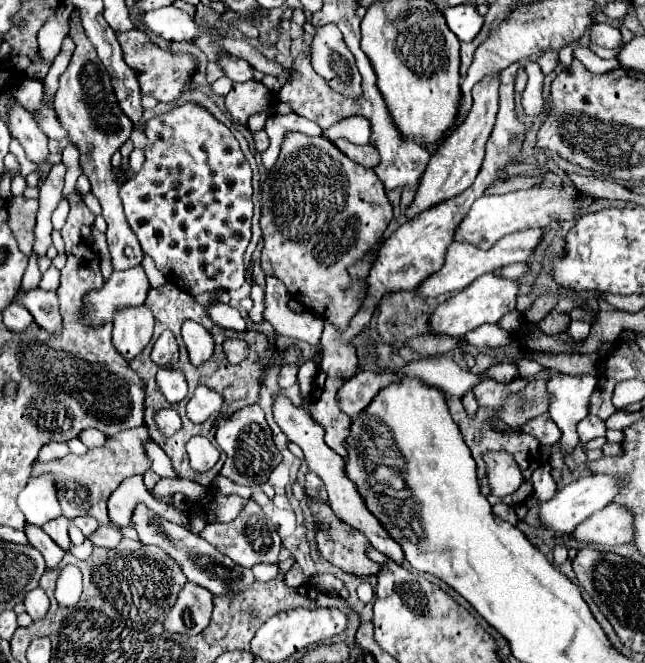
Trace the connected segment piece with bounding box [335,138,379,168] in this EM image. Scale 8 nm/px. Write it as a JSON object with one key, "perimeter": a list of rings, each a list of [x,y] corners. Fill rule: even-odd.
{"perimeter":[[[339,138],[335,142],[335,146],[347,154],[351,160],[359,162],[361,166],[365,168],[373,168],[377,162],[379,162],[379,152],[375,152],[375,146],[357,146],[357,144],[351,144],[349,140],[345,138]]]}

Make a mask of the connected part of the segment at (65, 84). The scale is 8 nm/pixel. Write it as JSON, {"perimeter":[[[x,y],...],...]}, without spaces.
{"perimeter":[[[79,34],[77,36],[77,48],[75,48],[75,58],[71,58],[69,68],[59,76],[59,90],[55,94],[53,106],[59,114],[61,124],[67,128],[71,142],[75,142],[81,150],[81,166],[83,172],[91,178],[93,194],[99,198],[101,208],[103,208],[103,218],[107,222],[107,244],[113,260],[113,270],[123,271],[141,264],[143,260],[143,250],[137,242],[137,236],[129,228],[125,216],[123,216],[123,206],[119,200],[119,186],[115,182],[115,176],[111,172],[111,154],[117,152],[127,140],[133,130],[131,120],[121,112],[111,78],[103,70],[101,60],[95,54],[95,48],[91,42]]]}

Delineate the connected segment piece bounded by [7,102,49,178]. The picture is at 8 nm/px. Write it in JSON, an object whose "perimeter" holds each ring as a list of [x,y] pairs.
{"perimeter":[[[13,102],[7,110],[7,126],[11,130],[11,136],[19,140],[19,144],[25,148],[25,154],[33,160],[39,162],[39,172],[43,174],[43,178],[49,172],[49,164],[45,164],[45,158],[49,154],[47,150],[47,136],[39,130],[37,122],[33,120],[33,116],[19,104]]]}

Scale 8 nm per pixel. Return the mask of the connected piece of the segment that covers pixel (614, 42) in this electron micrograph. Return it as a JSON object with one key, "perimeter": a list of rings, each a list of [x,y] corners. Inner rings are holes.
{"perimeter":[[[597,22],[591,28],[591,42],[603,46],[603,48],[621,48],[623,36],[619,28],[607,24],[607,22]]]}

